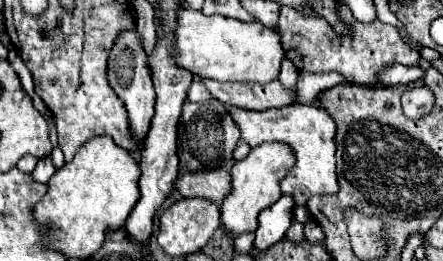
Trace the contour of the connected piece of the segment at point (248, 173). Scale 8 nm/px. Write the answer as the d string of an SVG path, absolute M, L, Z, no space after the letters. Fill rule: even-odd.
M271 142L271 144L259 144L249 152L247 158L241 162L235 162L231 168L231 178L233 178L233 190L231 194L223 200L223 212L221 212L221 224L225 226L227 232L231 232L231 240L237 238L243 232L255 232L257 230L257 216L263 208L275 204L281 198L279 182L289 174L293 168L295 154L293 148L283 144L283 142Z

